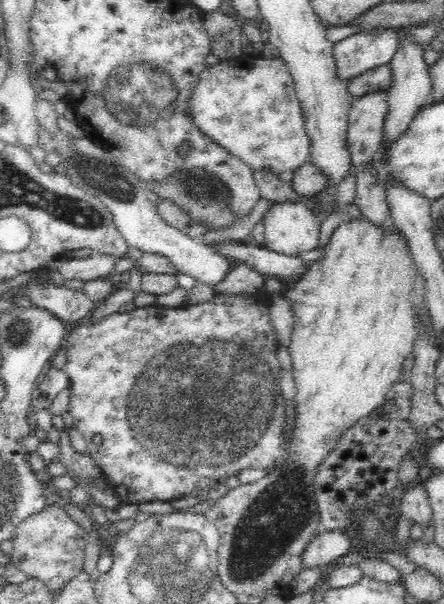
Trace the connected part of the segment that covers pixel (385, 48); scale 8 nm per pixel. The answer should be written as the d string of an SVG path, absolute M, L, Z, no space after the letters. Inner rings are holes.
M387 28L383 33L355 33L334 42L335 73L346 83L367 70L391 61L399 47L400 33Z

